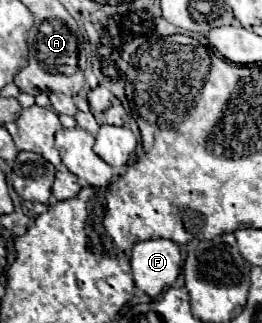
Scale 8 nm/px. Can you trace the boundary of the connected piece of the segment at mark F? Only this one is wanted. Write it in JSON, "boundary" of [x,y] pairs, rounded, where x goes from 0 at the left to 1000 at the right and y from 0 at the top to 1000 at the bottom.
{"boundary":[[[641,740],[534,746],[504,771],[504,851],[534,901],[595,926],[687,845],[687,771]]]}

